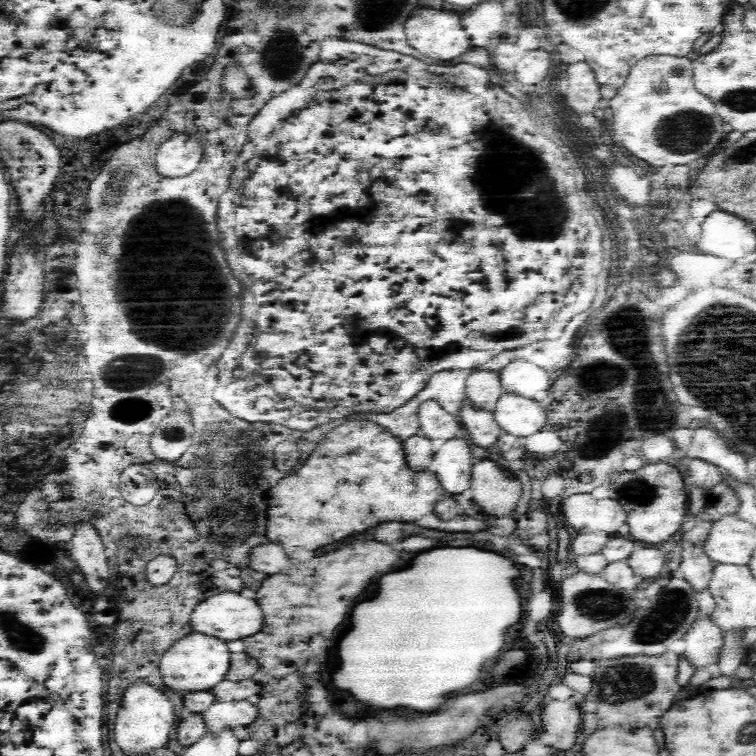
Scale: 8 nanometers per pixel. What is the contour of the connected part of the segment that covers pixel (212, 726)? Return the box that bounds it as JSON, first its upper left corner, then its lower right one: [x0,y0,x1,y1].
[202,700,258,734]

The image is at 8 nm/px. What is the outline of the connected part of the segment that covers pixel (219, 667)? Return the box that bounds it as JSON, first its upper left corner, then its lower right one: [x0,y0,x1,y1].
[160,634,232,692]

